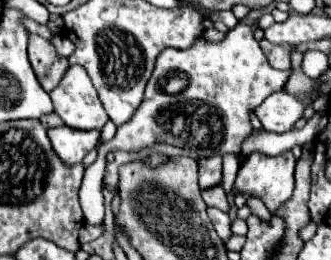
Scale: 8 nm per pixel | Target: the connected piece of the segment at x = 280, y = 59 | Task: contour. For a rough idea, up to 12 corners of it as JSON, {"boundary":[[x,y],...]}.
{"boundary":[[272,44],[260,46],[272,68],[290,68],[290,46]]}

